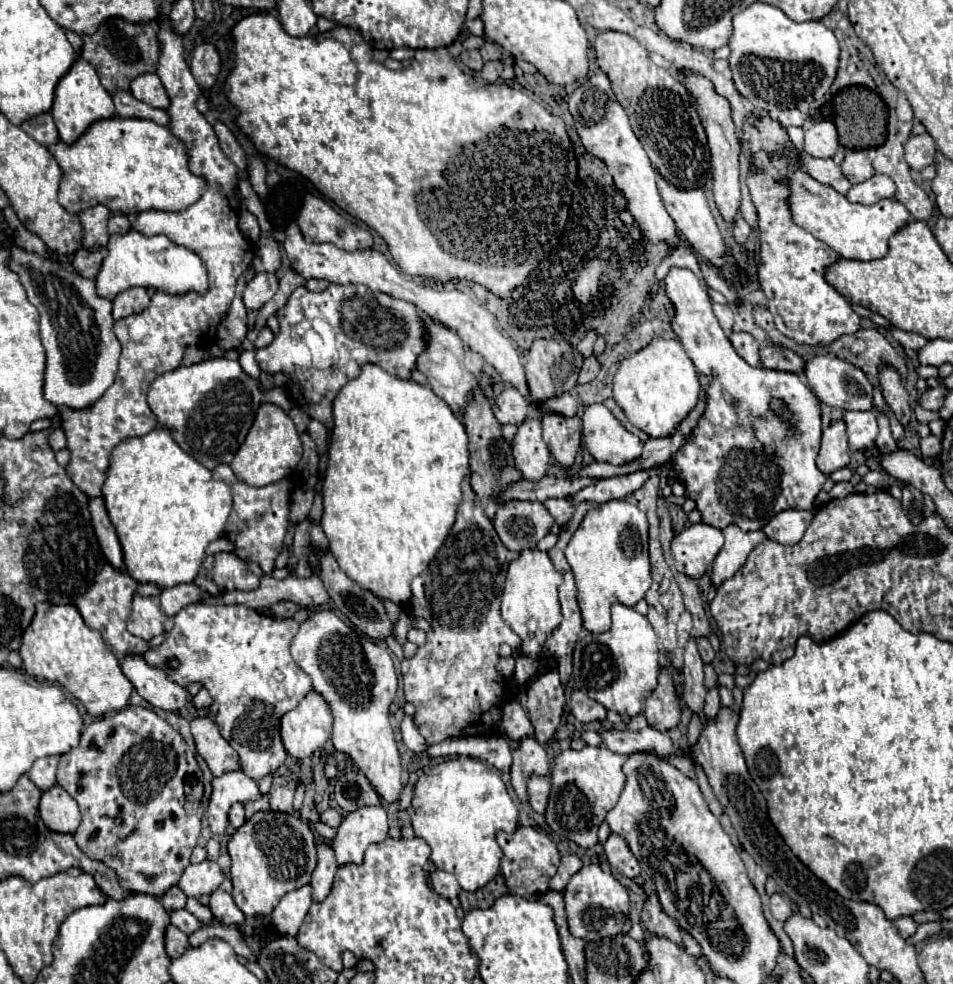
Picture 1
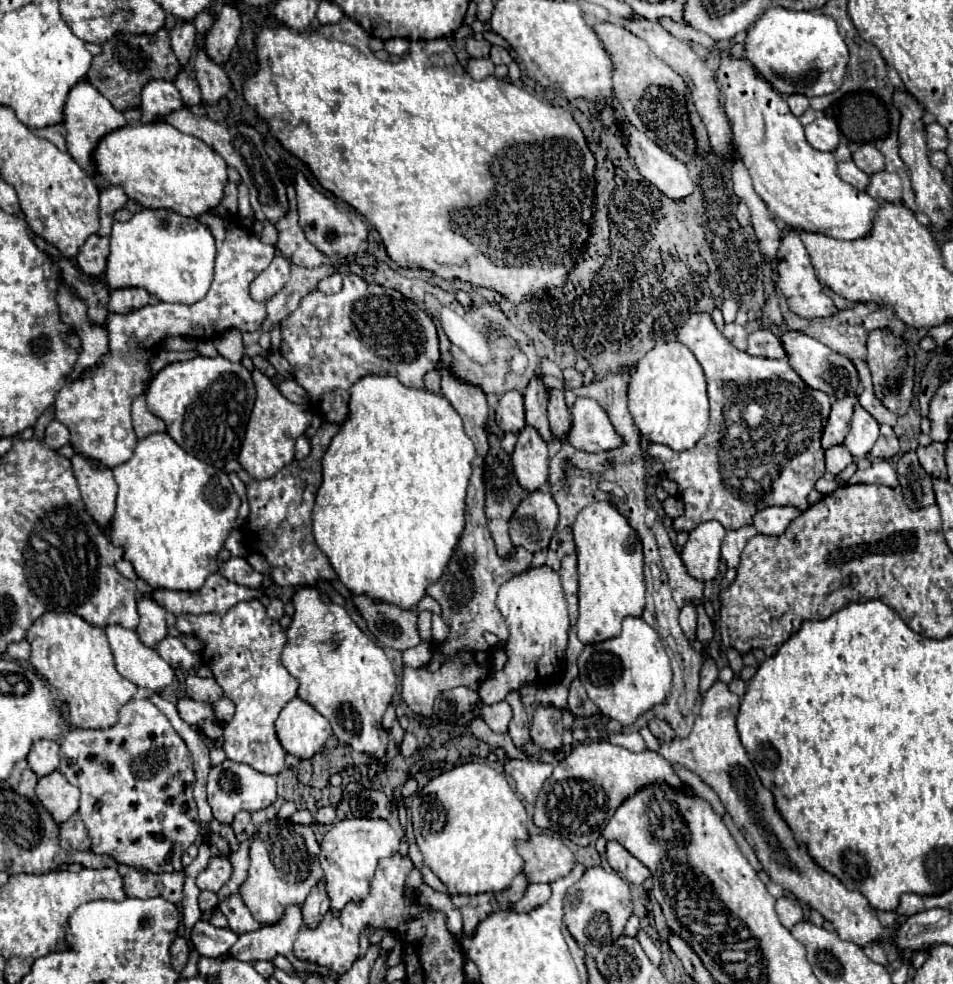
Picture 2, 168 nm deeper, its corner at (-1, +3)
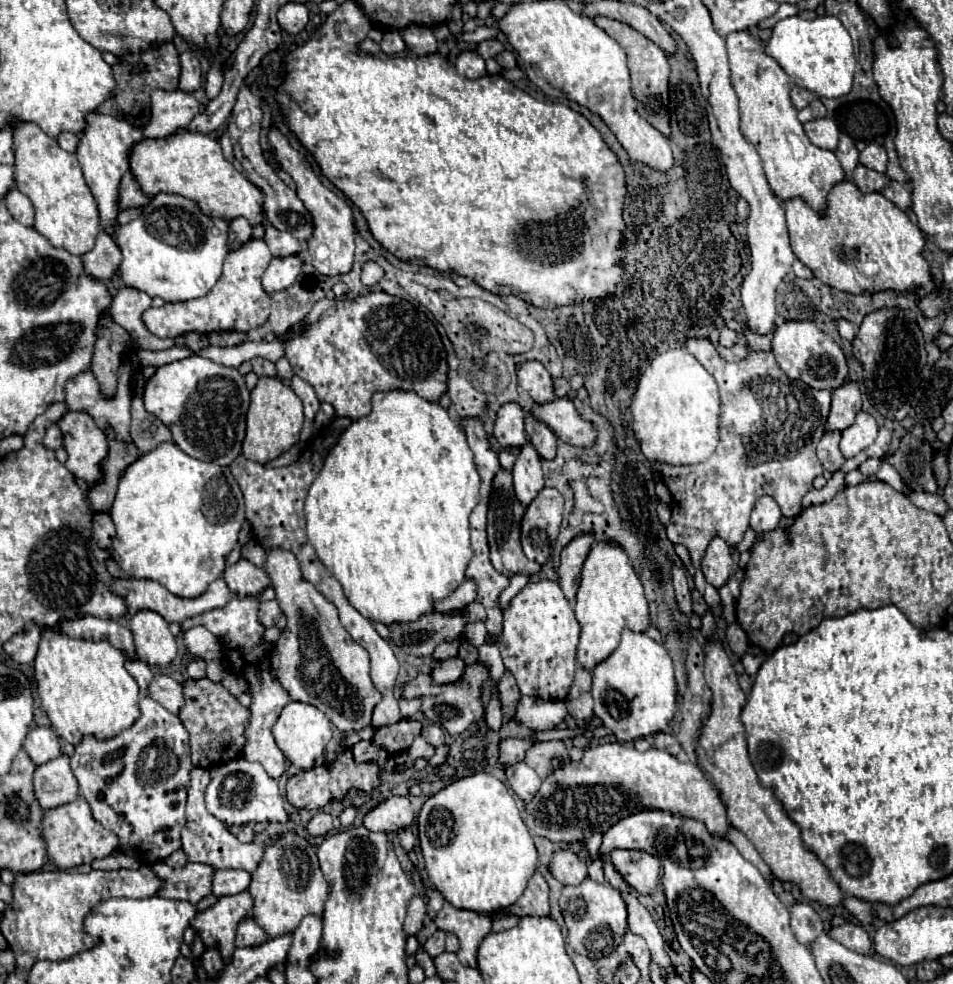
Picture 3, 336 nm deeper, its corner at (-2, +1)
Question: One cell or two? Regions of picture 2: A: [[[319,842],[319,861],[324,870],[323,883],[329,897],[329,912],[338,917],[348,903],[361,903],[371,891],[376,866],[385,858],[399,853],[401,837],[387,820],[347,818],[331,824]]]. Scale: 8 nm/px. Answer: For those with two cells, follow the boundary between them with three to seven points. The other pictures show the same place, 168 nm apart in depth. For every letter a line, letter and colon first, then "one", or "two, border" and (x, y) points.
A: one

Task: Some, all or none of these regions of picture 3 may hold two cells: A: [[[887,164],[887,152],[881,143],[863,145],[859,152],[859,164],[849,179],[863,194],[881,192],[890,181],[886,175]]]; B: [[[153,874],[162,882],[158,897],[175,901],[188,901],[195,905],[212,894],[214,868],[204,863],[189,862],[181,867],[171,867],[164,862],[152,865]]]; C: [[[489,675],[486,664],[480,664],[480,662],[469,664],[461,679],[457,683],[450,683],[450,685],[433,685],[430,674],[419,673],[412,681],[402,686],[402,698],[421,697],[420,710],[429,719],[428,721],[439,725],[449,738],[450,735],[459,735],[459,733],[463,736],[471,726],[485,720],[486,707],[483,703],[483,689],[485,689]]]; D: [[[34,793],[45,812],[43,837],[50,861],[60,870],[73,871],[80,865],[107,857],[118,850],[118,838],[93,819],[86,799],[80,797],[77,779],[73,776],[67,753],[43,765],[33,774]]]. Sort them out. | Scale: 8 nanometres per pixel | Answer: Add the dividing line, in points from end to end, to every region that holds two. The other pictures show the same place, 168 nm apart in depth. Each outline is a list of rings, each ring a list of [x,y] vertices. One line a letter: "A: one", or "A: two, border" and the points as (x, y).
A: two, border (859, 164), (872, 168), (885, 174)
B: one
C: one
D: two, border (79, 797), (77, 796), (65, 804), (57, 805), (44, 811)

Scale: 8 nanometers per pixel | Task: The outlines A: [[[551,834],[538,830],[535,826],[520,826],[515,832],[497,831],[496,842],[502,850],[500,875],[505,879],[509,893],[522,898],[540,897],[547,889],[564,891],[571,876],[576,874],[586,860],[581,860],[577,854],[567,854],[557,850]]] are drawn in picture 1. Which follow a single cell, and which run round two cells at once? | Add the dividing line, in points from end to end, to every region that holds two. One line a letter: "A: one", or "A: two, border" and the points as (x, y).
A: two, border (562, 854), (556, 872), (550, 879), (549, 888)

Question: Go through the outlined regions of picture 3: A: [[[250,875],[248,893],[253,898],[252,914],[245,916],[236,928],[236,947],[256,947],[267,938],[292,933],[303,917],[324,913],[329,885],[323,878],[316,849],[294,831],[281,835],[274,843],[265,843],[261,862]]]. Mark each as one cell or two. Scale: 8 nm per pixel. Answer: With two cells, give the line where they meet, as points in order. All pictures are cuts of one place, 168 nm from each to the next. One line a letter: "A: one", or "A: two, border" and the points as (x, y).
A: two, border (251, 915), (260, 926), (268, 937)

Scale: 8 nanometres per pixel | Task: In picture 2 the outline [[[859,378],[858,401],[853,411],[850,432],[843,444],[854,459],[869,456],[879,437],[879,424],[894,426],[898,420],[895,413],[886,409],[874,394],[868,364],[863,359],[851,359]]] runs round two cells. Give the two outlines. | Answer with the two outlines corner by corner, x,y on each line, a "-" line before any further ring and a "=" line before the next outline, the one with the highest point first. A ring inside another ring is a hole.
851,359
851,363
856,368
859,378
859,390
857,392
858,401
860,405
878,421
879,424
894,426
898,420
895,413
886,409
880,400
874,394
871,374
868,364
863,359
=
856,403
850,423
850,432
843,444
854,459
869,456
870,450
879,437
879,423
860,405

